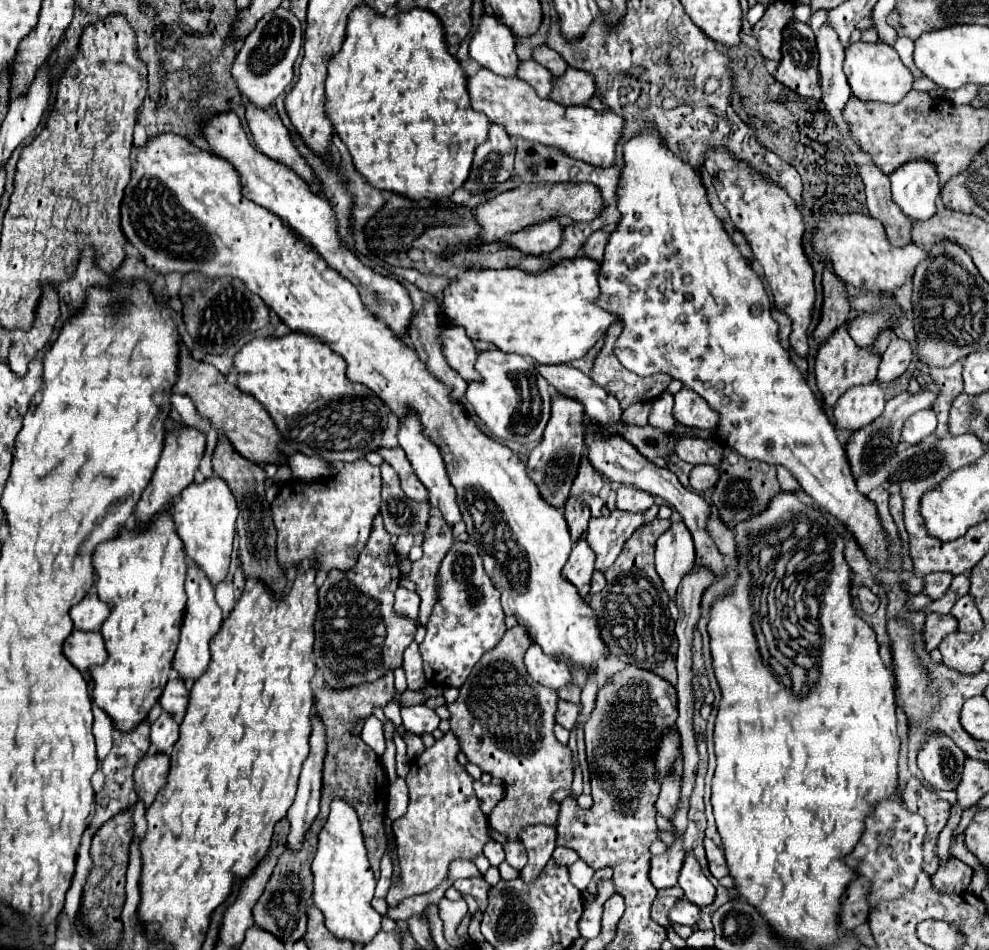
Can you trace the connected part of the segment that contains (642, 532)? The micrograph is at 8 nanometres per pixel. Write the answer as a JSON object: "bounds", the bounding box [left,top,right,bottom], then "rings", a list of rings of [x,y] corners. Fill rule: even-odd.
{"bounds":[605,519,669,593],"rings":[[[655,519],[649,525],[639,527],[631,539],[625,541],[625,547],[617,561],[605,571],[607,581],[615,581],[615,577],[623,577],[623,573],[643,573],[659,593],[663,593],[663,583],[659,581],[659,575],[655,573],[653,565],[653,553],[655,553],[655,541],[661,533],[669,529],[669,519]]]}

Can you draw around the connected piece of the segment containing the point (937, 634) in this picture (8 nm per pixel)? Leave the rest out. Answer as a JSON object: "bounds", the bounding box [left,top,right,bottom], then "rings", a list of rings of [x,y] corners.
{"bounds":[923,613,957,653],"rings":[[[929,613],[925,617],[925,625],[923,625],[923,645],[925,645],[925,649],[931,653],[933,649],[939,647],[943,637],[947,633],[953,633],[953,631],[957,631],[957,619],[953,615]]]}

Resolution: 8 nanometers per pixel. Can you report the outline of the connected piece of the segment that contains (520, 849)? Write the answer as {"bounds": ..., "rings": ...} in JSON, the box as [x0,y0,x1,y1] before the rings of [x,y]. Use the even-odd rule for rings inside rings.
{"bounds":[503,841,527,871],"rings":[[[507,841],[503,845],[503,849],[505,849],[505,855],[507,855],[507,863],[511,867],[521,871],[527,865],[527,851],[525,851],[521,841]]]}

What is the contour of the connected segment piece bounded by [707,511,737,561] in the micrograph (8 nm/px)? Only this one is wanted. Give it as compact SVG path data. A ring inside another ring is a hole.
M715 511L709 517L707 531L713 537L715 545L719 547L719 551L737 561L737 543L735 543L735 537L733 537L733 531L725 523L721 523L721 519L719 519L719 515Z

